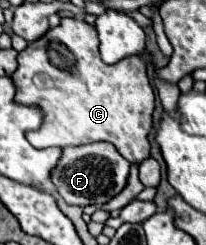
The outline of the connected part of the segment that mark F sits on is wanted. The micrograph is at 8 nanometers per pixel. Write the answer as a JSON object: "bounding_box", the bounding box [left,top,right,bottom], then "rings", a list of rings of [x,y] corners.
{"bounding_box":[50,143,130,207],"rings":[[[94,143],[86,147],[62,149],[62,157],[52,169],[50,181],[54,183],[56,191],[62,195],[62,199],[68,205],[78,205],[78,207],[98,205],[100,207],[124,189],[128,171],[130,171],[130,163],[126,163],[126,159],[122,159],[122,155],[118,155],[118,151],[110,147],[110,143]]]}

